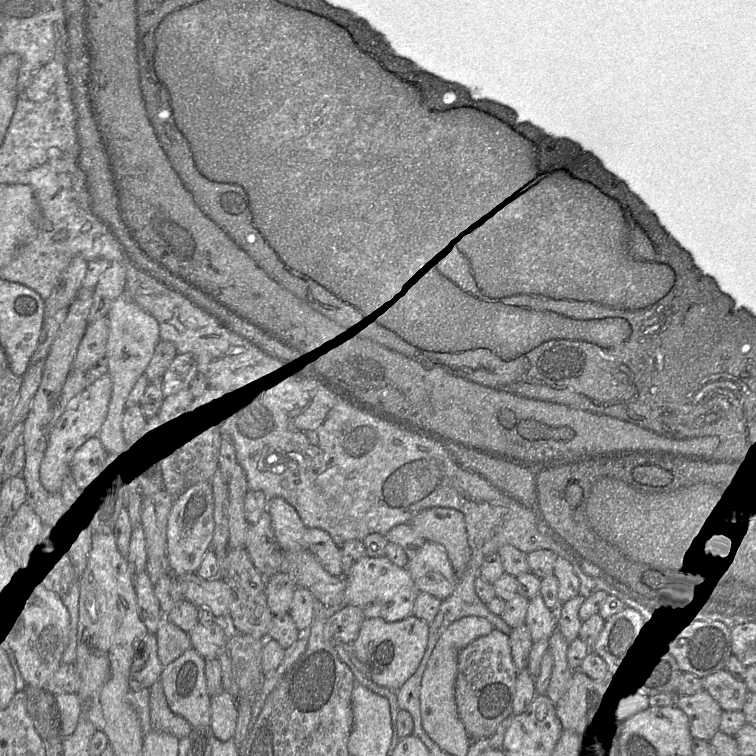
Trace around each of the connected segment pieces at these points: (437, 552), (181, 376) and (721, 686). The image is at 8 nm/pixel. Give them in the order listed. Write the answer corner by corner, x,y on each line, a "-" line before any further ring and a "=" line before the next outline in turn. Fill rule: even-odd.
425,542
415,555
410,556
405,568
420,593
428,593
442,601
453,593
458,583
458,574
453,569
446,551
433,542
=
177,354
162,377
162,394
168,397
184,390
197,376
196,361
191,354
=
720,670
703,680
703,689
719,704
723,712
741,711
746,702
748,689
742,680
726,670

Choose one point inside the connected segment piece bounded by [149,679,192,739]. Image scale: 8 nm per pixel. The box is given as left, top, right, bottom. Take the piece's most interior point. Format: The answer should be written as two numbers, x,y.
162,718

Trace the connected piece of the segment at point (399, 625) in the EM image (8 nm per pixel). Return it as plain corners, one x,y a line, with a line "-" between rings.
414,615
396,622
367,618
352,645
357,658
369,669
372,681
379,686
398,691
416,672
425,653
428,636
429,624

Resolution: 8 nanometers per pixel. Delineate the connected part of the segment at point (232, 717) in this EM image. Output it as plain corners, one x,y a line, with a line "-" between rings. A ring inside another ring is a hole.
225,690
211,697
210,726
220,741
232,740
237,725
238,710
236,700

